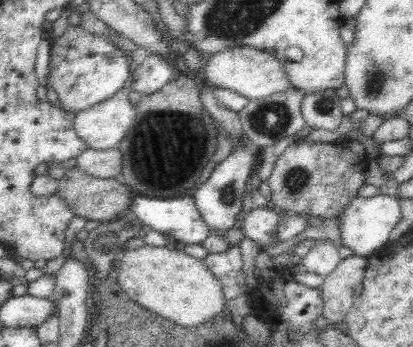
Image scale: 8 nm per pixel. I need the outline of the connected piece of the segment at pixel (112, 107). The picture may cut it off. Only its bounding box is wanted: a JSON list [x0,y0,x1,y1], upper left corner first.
[74,88,137,148]

